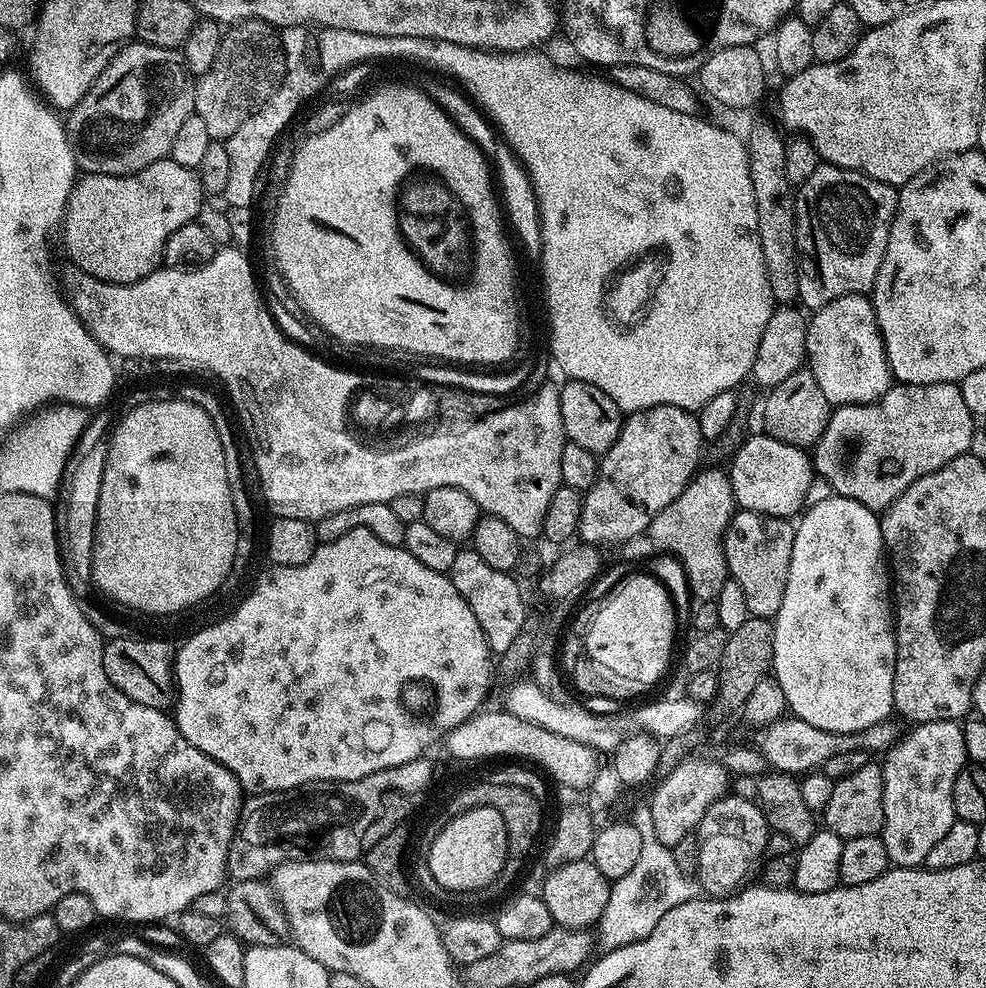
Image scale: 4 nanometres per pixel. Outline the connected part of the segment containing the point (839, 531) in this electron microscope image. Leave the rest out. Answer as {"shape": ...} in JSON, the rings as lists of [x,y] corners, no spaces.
{"shape":[[[834,494],[826,498],[826,502],[808,508],[799,520],[795,525],[796,537],[782,606],[772,626],[770,668],[782,686],[784,703],[795,719],[810,722],[810,726],[827,732],[864,730],[874,722],[889,719],[894,712],[896,625],[880,516],[862,506],[862,502]]]}

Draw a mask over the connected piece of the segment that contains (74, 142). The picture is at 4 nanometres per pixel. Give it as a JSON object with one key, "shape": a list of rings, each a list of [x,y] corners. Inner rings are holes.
{"shape":[[[125,43],[63,121],[77,169],[84,174],[129,176],[165,159],[182,122],[196,111],[195,93],[193,77],[177,49]]]}

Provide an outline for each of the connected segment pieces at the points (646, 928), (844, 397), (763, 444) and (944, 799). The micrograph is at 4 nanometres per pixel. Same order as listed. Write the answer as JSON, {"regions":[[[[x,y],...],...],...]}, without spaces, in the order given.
{"regions":[[[[645,827],[638,862],[634,862],[630,874],[622,874],[622,878],[611,881],[606,910],[602,910],[602,918],[594,926],[595,947],[600,947],[599,951],[606,953],[638,942],[646,938],[650,930],[654,930],[654,926],[658,926],[658,922],[662,922],[662,918],[674,910],[674,906],[682,906],[697,899],[697,896],[697,881],[689,873],[678,870],[672,850],[658,842],[652,827]]],[[[867,295],[834,298],[834,302],[811,313],[806,334],[806,364],[814,374],[822,394],[826,394],[829,405],[873,404],[886,395],[894,383],[894,377],[888,368],[884,339],[880,337],[880,327],[872,309],[872,301]]],[[[767,434],[759,435],[750,437],[737,450],[736,457],[732,460],[730,475],[737,505],[745,512],[757,512],[763,516],[795,517],[805,507],[806,490],[810,490],[810,482],[814,475],[813,461],[805,449],[795,448],[786,442],[778,442],[774,437]]],[[[935,720],[915,725],[913,732],[905,731],[893,748],[882,756],[882,814],[884,825],[879,838],[886,846],[889,865],[898,868],[918,868],[923,865],[926,854],[955,822],[954,778],[969,763],[966,742],[962,742],[962,727],[954,720]]]]}

